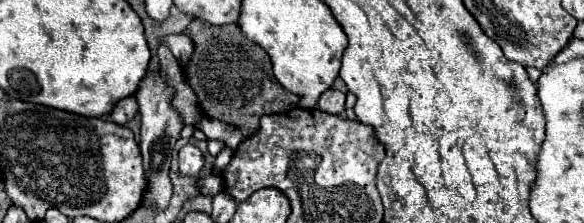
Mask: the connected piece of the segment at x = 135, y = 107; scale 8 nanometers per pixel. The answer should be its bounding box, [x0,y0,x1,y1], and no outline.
[111,96,139,124]

